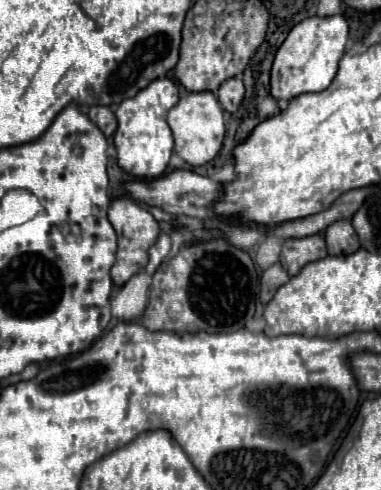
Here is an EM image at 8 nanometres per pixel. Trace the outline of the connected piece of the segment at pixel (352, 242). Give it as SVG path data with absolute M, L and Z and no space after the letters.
M336 221L326 229L326 247L328 255L348 255L360 249L358 235L350 221Z

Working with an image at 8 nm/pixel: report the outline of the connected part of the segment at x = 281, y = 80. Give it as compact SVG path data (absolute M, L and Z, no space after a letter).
M342 15L332 17L308 17L292 27L280 49L276 51L270 71L270 93L274 99L294 99L302 93L324 91L336 71L338 61L344 55L348 41L348 25Z

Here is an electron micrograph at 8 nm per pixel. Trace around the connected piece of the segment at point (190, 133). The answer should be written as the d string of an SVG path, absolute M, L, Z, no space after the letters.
M212 91L186 93L184 97L180 97L180 101L168 113L168 125L176 141L174 151L190 165L206 165L208 161L212 161L218 155L224 133L226 133L224 111Z

